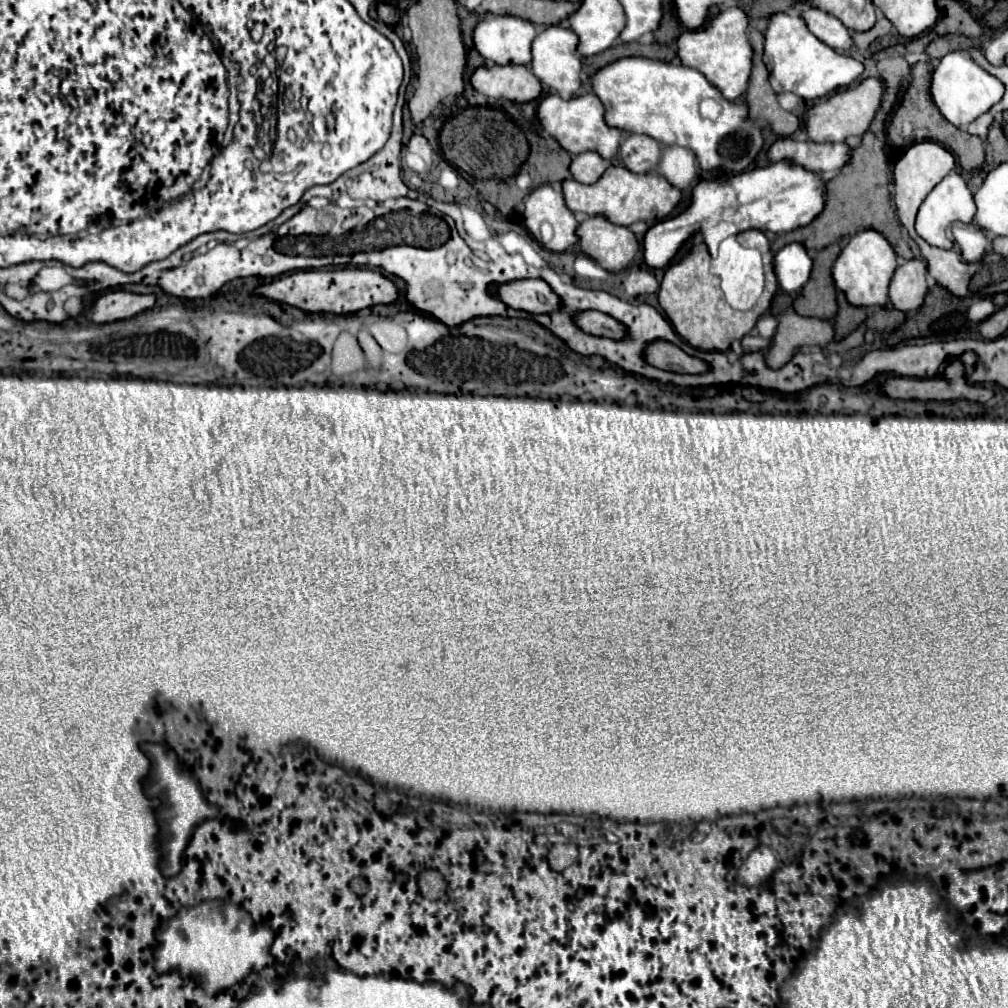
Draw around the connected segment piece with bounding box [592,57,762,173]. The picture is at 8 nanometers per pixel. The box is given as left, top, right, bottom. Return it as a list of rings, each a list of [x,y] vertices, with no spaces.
[[[624,57],[624,59],[618,59],[618,61],[598,69],[596,75],[592,77],[592,89],[604,105],[604,121],[608,127],[620,127],[630,133],[644,133],[666,145],[688,147],[696,153],[700,167],[704,171],[722,169],[726,173],[728,171],[740,173],[752,163],[752,159],[762,149],[760,127],[752,119],[746,117],[746,113],[748,113],[746,105],[742,101],[740,103],[726,101],[720,95],[720,91],[714,85],[710,85],[700,71],[696,71],[692,67],[686,67],[680,63],[644,59],[644,57]]]

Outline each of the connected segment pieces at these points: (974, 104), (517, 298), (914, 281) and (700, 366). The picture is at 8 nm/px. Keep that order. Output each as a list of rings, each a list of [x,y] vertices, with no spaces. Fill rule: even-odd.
[[[952,51],[944,55],[938,63],[938,67],[932,71],[930,81],[930,97],[938,111],[956,127],[972,123],[978,115],[986,113],[994,103],[998,103],[1004,95],[1004,85],[994,75],[986,73],[982,67],[978,67],[966,51]]]
[[[520,279],[498,285],[498,297],[512,309],[528,313],[550,313],[558,307],[558,295],[542,279]]]
[[[910,259],[910,261],[904,261],[892,281],[890,281],[890,301],[892,305],[898,309],[898,311],[916,311],[922,301],[924,301],[924,295],[928,291],[928,285],[926,285],[926,265],[922,263],[922,259]]]
[[[652,341],[644,349],[644,359],[658,369],[674,373],[704,373],[710,367],[696,357],[690,357],[670,341]]]

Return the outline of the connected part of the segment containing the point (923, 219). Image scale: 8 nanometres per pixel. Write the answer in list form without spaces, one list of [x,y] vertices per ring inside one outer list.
[[[952,171],[950,175],[946,175],[930,193],[928,197],[922,201],[918,215],[916,215],[916,233],[928,241],[934,247],[940,249],[952,249],[952,241],[946,235],[946,229],[954,223],[954,221],[962,221],[962,223],[972,223],[976,213],[976,203],[974,203],[974,195],[966,185],[966,179],[958,173]]]

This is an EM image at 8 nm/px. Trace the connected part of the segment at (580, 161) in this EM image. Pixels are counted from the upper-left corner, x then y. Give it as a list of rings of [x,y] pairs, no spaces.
[[[580,153],[580,155],[574,155],[572,157],[572,163],[570,163],[570,173],[572,173],[572,179],[580,181],[580,183],[596,183],[600,179],[600,175],[606,171],[606,167],[610,167],[612,161],[606,161],[602,159],[598,153]]]

